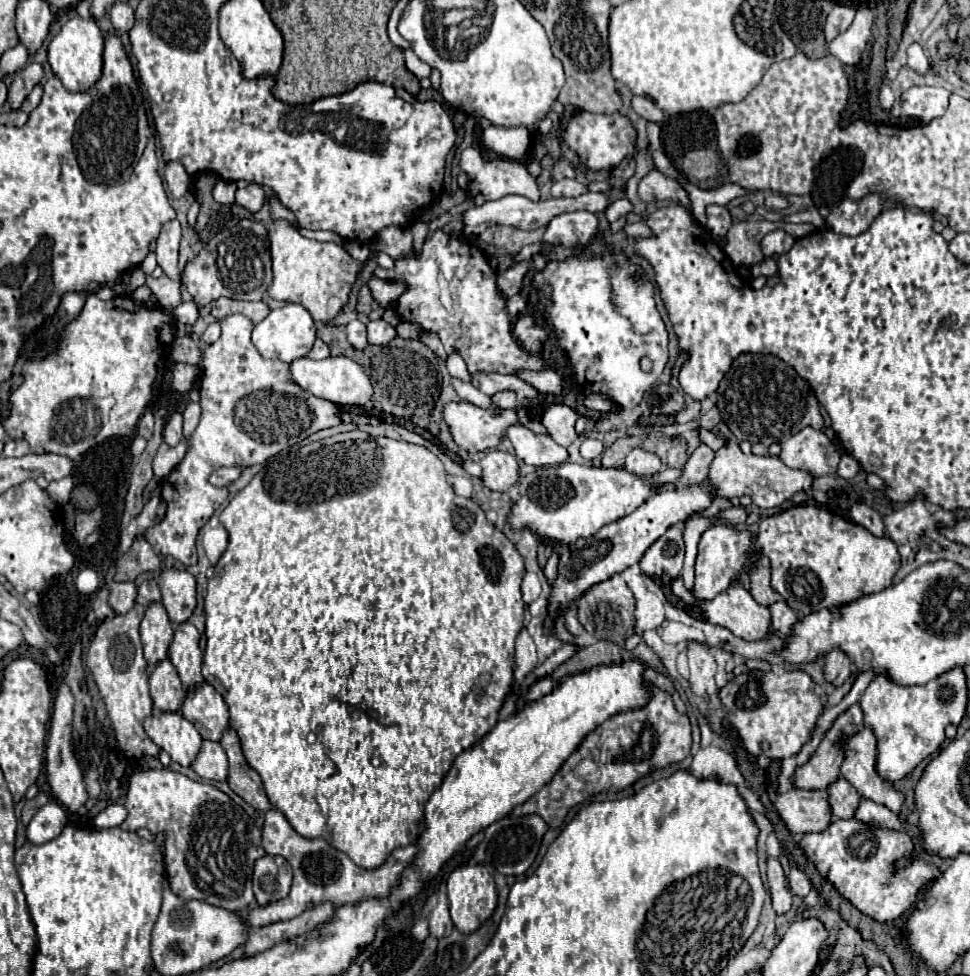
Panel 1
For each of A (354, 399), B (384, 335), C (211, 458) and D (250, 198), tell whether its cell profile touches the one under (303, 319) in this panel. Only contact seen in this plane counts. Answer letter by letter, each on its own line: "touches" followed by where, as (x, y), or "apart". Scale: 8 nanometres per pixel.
A: touches (298, 358)
B: apart
C: touches (258, 350)
D: apart

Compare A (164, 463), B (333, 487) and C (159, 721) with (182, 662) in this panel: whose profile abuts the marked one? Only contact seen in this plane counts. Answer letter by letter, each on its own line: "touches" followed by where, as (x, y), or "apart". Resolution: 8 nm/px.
A: apart
B: touches (201, 667)
C: apart

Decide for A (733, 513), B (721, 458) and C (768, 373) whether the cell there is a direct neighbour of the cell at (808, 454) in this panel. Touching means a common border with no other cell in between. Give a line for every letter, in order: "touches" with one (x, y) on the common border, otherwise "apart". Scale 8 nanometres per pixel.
A: apart
B: touches (796, 468)
C: touches (802, 429)

